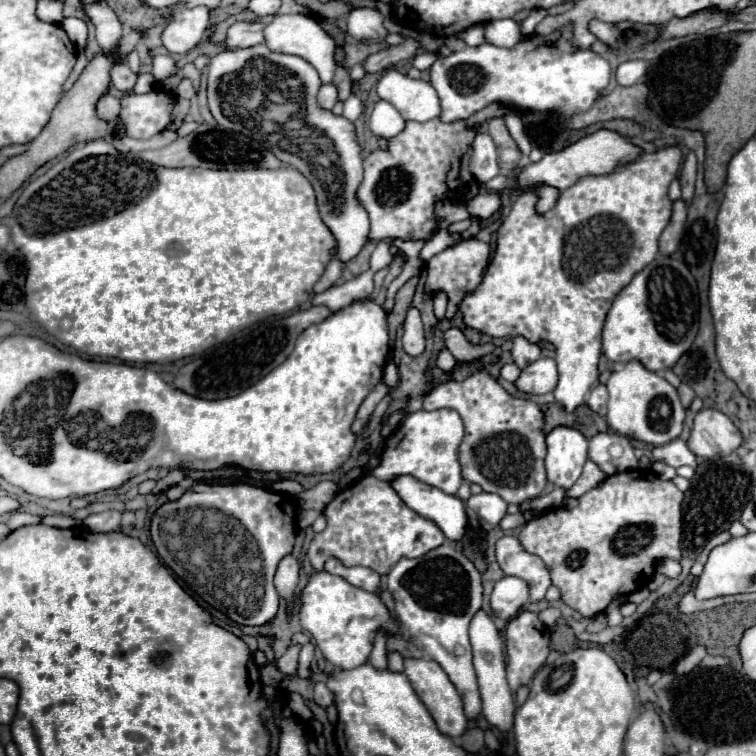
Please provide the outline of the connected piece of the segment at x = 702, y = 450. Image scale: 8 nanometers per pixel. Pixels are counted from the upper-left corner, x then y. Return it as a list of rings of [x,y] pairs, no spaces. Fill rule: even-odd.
[[[700,410],[694,418],[688,448],[696,456],[710,460],[718,454],[734,452],[740,442],[742,436],[726,414],[718,410]]]

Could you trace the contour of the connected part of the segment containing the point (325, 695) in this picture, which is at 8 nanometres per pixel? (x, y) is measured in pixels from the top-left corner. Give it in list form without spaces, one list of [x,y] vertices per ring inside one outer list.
[[[318,682],[318,684],[314,686],[314,702],[316,702],[318,706],[322,706],[322,708],[326,708],[326,706],[332,704],[332,694],[330,694],[330,690],[326,688],[324,682]]]

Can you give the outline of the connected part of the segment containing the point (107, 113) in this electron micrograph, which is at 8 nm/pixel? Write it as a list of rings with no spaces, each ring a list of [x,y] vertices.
[[[110,84],[107,93],[100,98],[96,105],[97,115],[100,119],[108,122],[116,119],[116,96],[122,94],[113,84]]]

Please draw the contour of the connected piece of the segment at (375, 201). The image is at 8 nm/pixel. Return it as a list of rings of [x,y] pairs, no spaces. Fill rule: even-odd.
[[[432,118],[428,122],[412,122],[408,120],[404,130],[388,138],[388,146],[382,150],[374,150],[364,160],[364,182],[358,188],[358,198],[362,206],[370,214],[370,238],[386,240],[386,236],[398,236],[400,240],[430,240],[436,234],[436,214],[434,204],[440,200],[452,200],[458,196],[460,182],[460,158],[470,148],[478,128],[468,126],[466,120],[454,120],[452,124],[444,124],[440,118]]]

